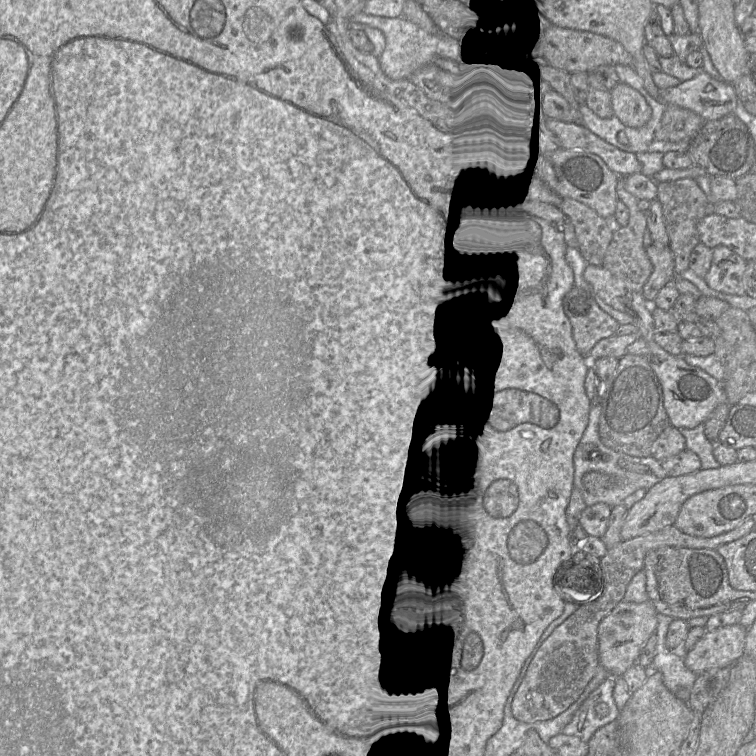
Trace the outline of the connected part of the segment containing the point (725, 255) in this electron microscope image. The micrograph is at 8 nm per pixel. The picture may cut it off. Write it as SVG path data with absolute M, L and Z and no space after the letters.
M720 245L713 249L710 269L704 277L710 288L718 292L742 296L745 291L745 271L747 261Z

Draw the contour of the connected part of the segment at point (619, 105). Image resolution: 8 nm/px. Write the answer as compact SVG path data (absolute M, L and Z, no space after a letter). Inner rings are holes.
M619 82L610 90L613 115L625 126L641 128L652 116L652 109L636 89Z

